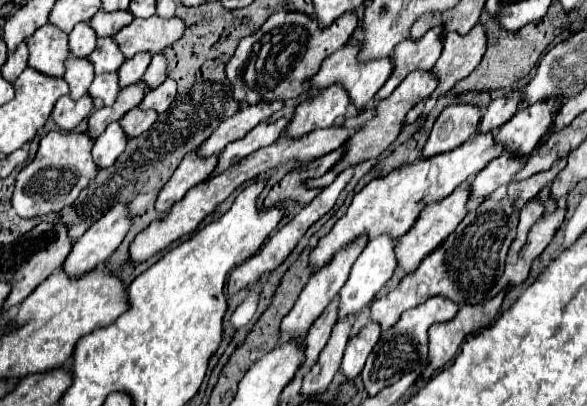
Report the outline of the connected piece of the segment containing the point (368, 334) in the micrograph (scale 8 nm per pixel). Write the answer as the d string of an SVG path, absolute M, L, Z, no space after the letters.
M369 322L355 338L349 340L345 356L343 356L343 364L341 364L341 372L347 382L353 382L355 376L361 374L367 356L371 354L373 346L379 340L379 332L381 332L381 328L373 322Z

